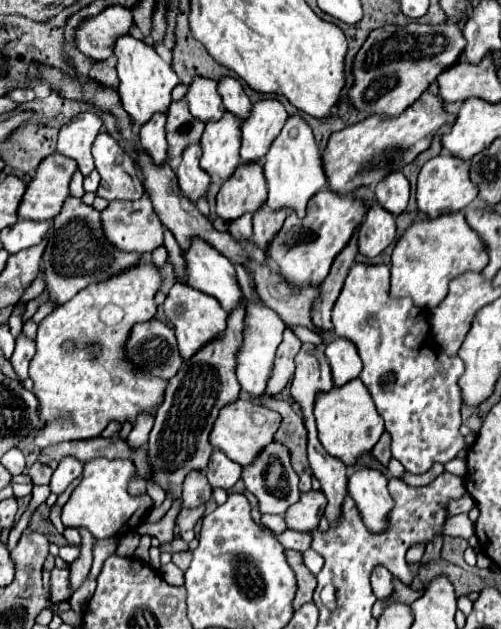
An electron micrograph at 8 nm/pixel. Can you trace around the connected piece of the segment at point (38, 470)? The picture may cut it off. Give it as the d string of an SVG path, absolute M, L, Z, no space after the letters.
M36 462L36 464L28 470L28 476L30 476L32 484L38 486L38 484L46 484L46 478L50 480L52 470L50 470L50 466L38 466L38 462Z

